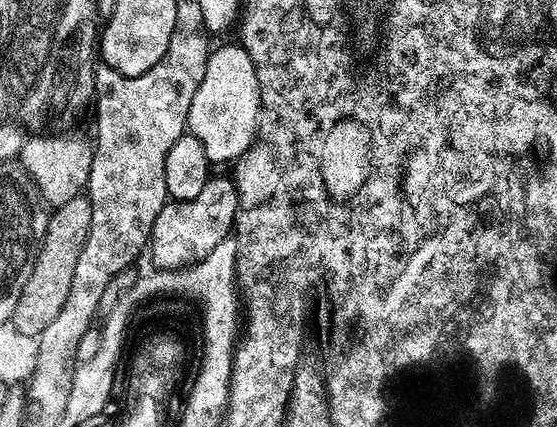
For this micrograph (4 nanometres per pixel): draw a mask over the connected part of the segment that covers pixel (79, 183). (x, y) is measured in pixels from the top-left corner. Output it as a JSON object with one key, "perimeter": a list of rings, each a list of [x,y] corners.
{"perimeter":[[[34,134],[31,138],[23,137],[17,161],[30,173],[47,203],[60,207],[89,187],[93,155],[91,139],[77,138],[74,134]]]}

